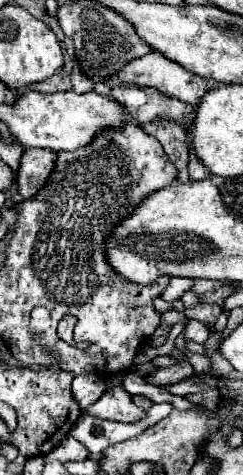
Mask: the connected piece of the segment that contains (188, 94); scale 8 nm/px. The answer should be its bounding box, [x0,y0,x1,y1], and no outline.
[104,52,206,104]

